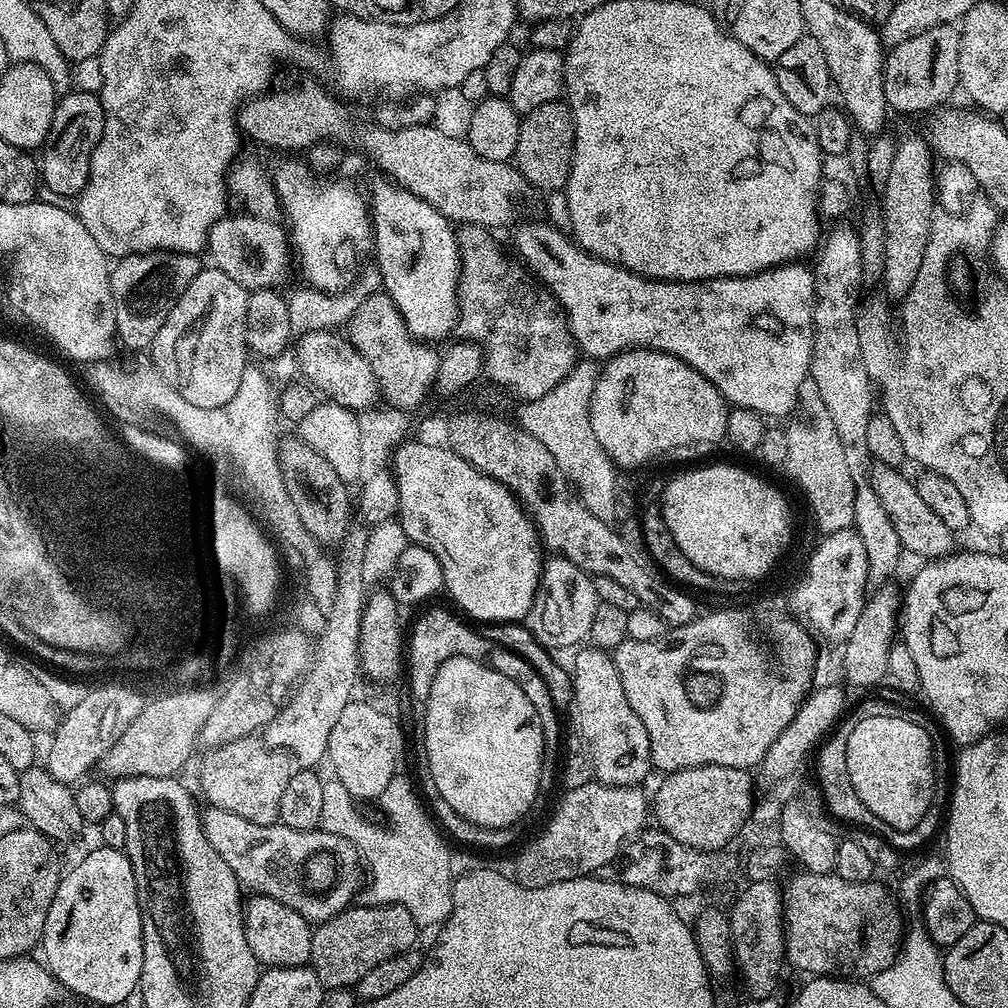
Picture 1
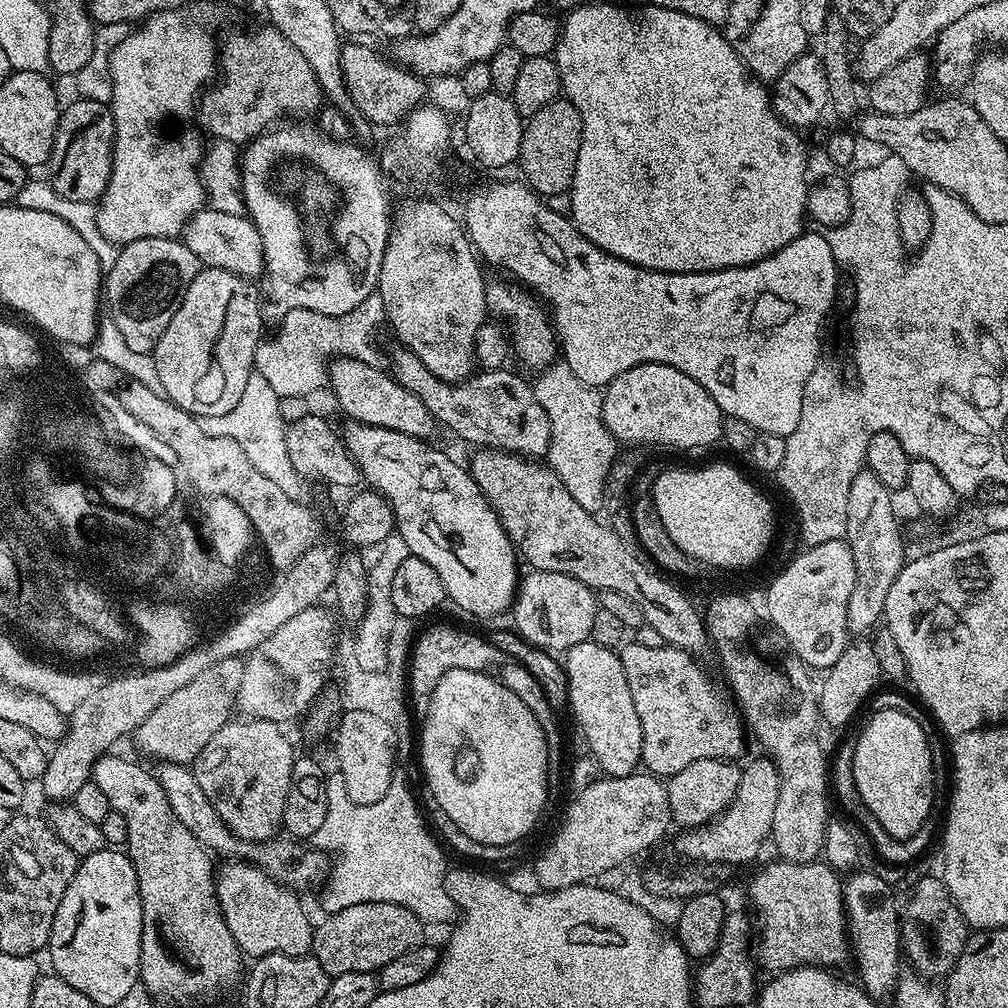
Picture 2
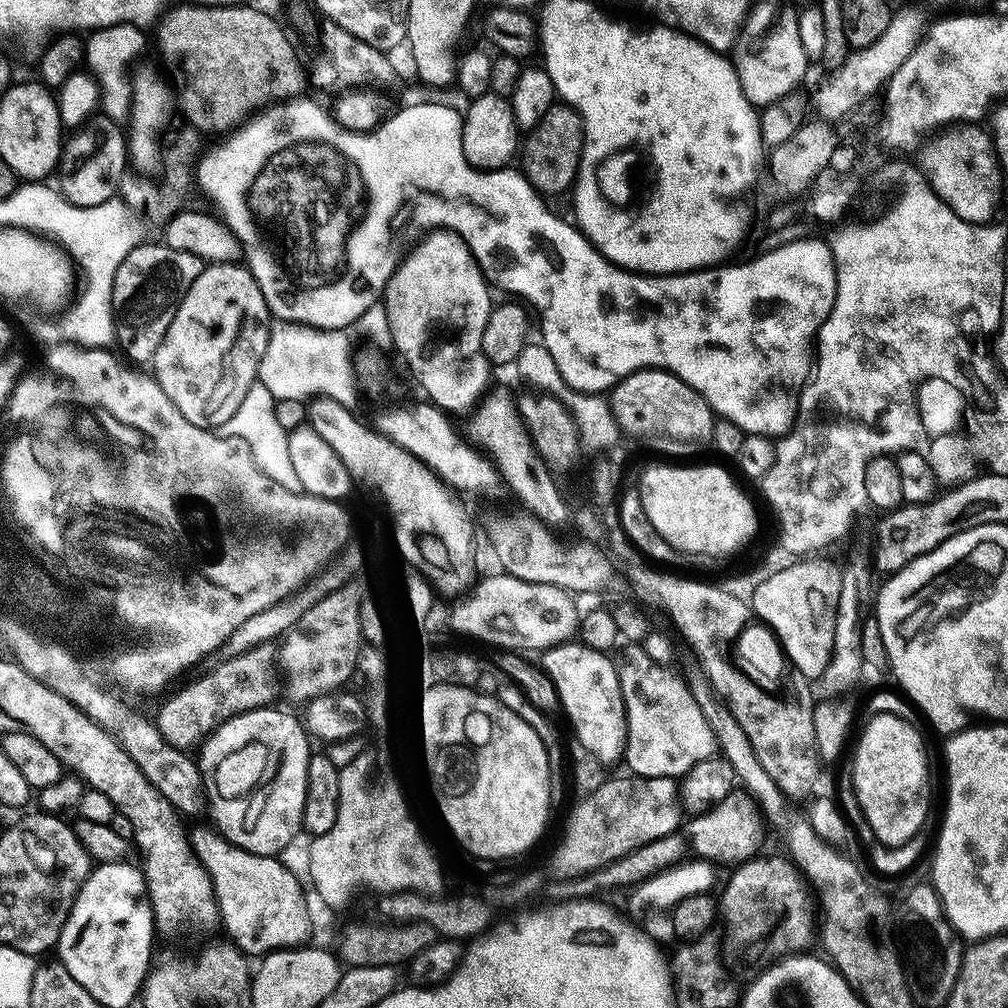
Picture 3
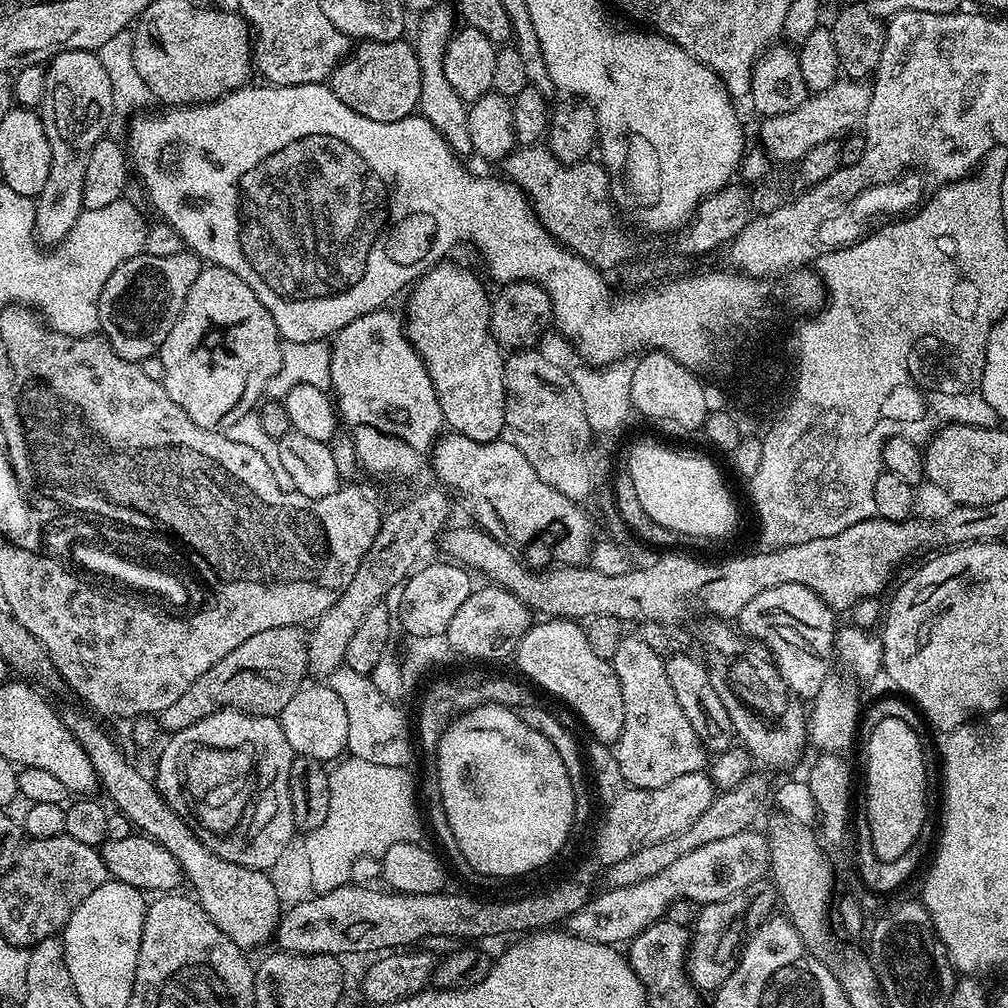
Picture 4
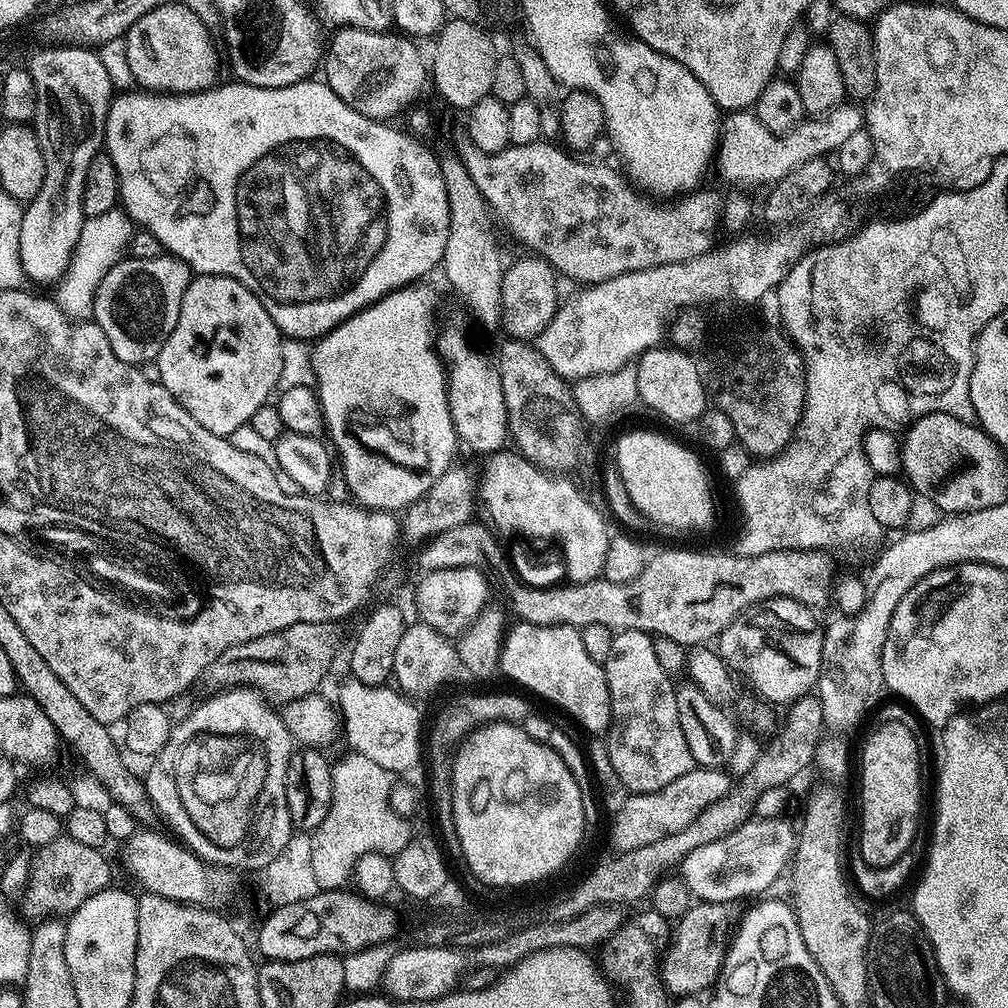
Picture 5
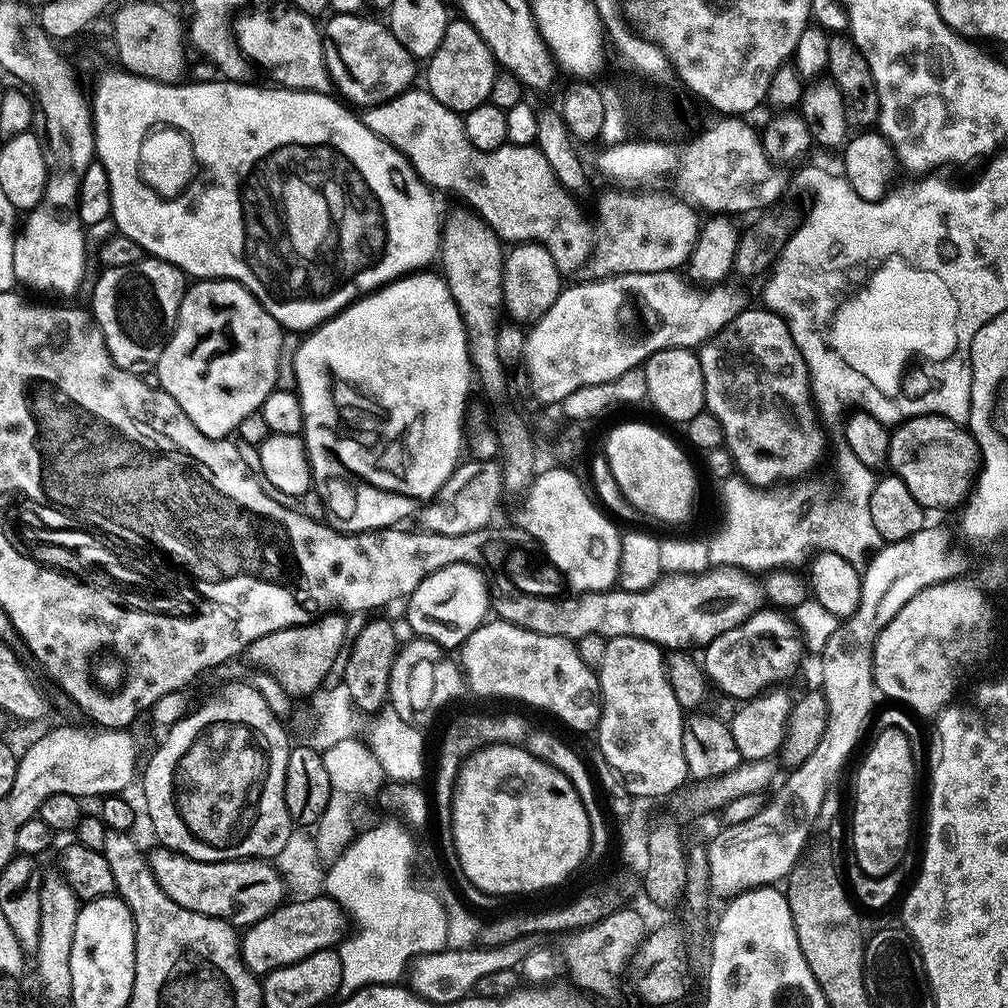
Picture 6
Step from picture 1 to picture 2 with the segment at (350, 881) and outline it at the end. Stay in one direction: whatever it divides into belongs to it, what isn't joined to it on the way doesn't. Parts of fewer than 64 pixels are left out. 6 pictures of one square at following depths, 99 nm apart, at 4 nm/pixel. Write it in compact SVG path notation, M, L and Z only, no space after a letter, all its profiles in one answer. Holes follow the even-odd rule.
M157 763L154 768L154 775L162 790L168 796L172 809L177 818L194 834L194 838L209 853L220 858L227 858L229 861L242 860L263 870L267 876L284 885L289 890L301 890L300 888L319 889L326 880L326 864L320 860L308 860L308 852L303 848L303 843L292 838L273 838L271 840L242 840L236 833L230 831L226 822L218 814L215 806L208 801L202 786L198 786L198 778L195 771L186 764L165 764Z

